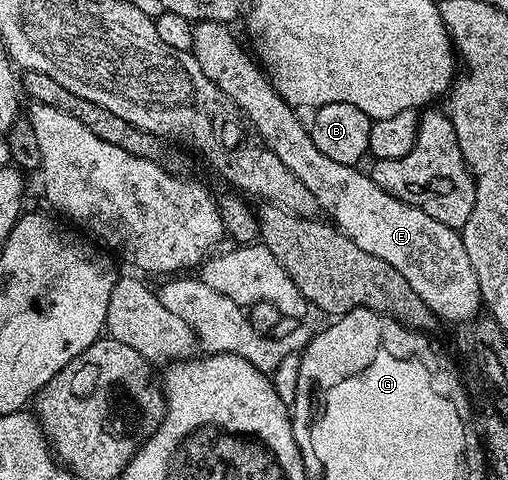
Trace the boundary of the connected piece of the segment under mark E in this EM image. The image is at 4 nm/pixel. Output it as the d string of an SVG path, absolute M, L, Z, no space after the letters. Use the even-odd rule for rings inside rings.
M201 21L193 23L193 27L192 53L200 68L204 68L204 76L242 109L266 146L272 148L284 166L312 192L319 209L326 212L325 217L346 234L356 248L364 248L364 252L380 256L384 264L392 264L392 268L412 284L412 292L416 292L439 319L447 318L450 324L471 321L484 303L472 260L468 260L468 252L464 252L461 233L428 216L428 212L384 192L369 173L362 171L361 174L357 165L336 163L324 156L312 142L307 123L302 123L294 115L297 114L295 107L274 91L266 70L246 55L227 23Z

